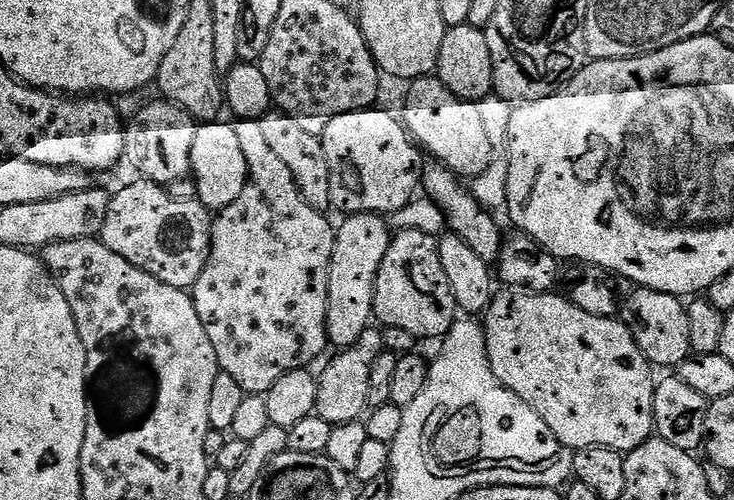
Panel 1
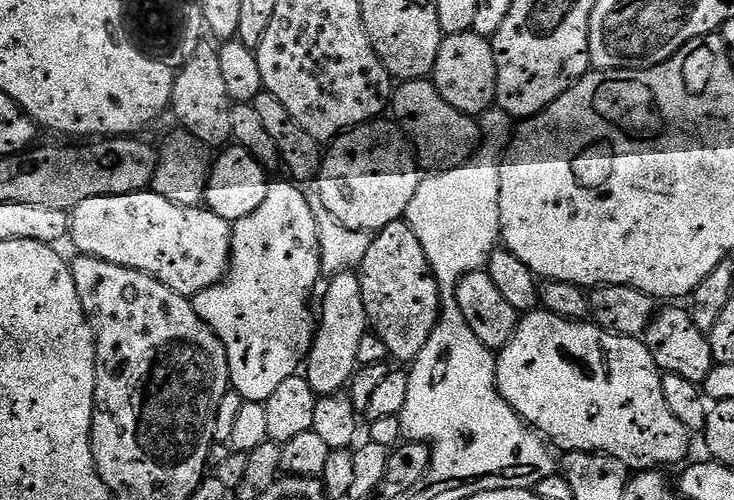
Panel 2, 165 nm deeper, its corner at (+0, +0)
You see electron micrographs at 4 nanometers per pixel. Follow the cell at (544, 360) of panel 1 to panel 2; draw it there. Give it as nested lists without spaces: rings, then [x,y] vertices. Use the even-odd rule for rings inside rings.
[[[533,310],[523,313],[519,317],[514,334],[510,342],[506,342],[504,348],[499,349],[496,356],[496,389],[500,397],[523,418],[529,428],[535,430],[549,445],[560,447],[561,453],[566,452],[605,452],[629,465],[639,466],[644,470],[656,470],[660,464],[676,464],[688,452],[694,440],[693,433],[689,432],[678,418],[674,418],[670,406],[666,406],[666,394],[662,394],[662,373],[660,367],[650,358],[650,350],[645,346],[643,339],[635,336],[620,336],[617,332],[609,332],[607,328],[599,323],[588,324],[584,320],[567,320],[565,316],[559,316],[547,310]]]

